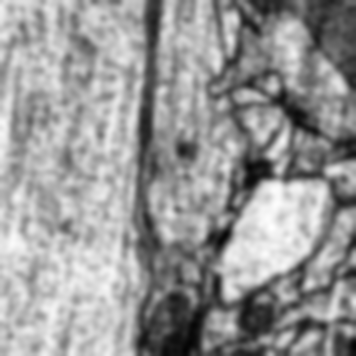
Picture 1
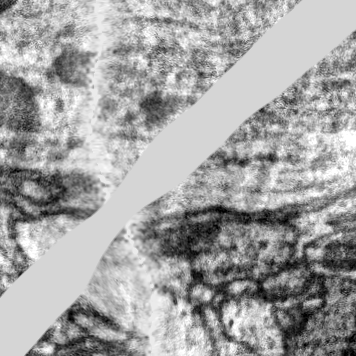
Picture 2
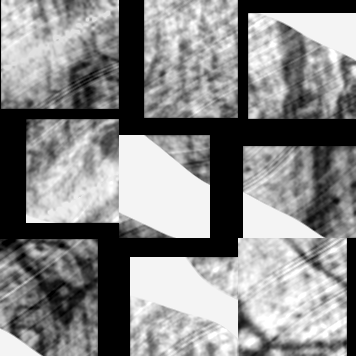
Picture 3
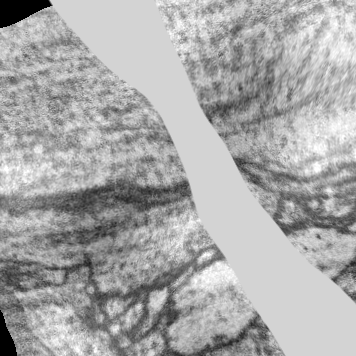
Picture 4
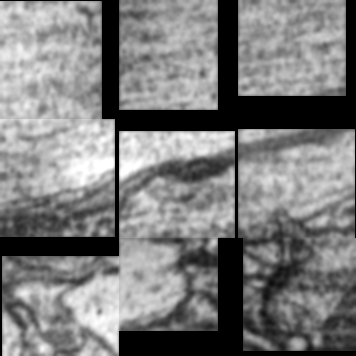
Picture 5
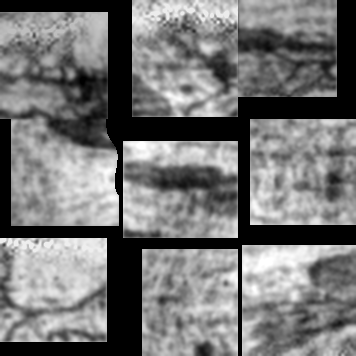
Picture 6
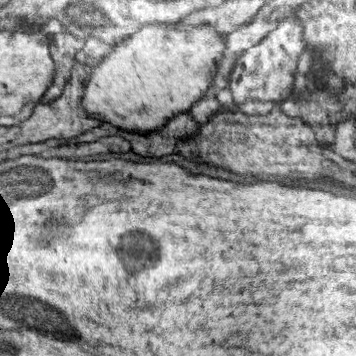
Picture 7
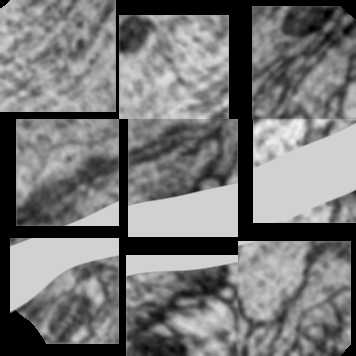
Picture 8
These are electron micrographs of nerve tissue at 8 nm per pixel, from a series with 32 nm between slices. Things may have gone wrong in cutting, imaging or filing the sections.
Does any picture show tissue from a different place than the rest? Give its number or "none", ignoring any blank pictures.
none

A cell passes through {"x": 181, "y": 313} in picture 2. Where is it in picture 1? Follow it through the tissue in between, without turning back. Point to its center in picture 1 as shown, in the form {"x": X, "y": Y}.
{"x": 283, "y": 224}

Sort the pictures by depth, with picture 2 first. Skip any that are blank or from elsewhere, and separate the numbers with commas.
2, 7, 8, 3, 6, 4, 5, 1

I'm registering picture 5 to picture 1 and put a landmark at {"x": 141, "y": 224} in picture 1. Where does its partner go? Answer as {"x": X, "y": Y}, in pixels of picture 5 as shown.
{"x": 133, "y": 176}

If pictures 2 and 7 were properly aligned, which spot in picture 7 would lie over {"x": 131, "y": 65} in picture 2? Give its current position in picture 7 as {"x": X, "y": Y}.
{"x": 197, "y": 284}

